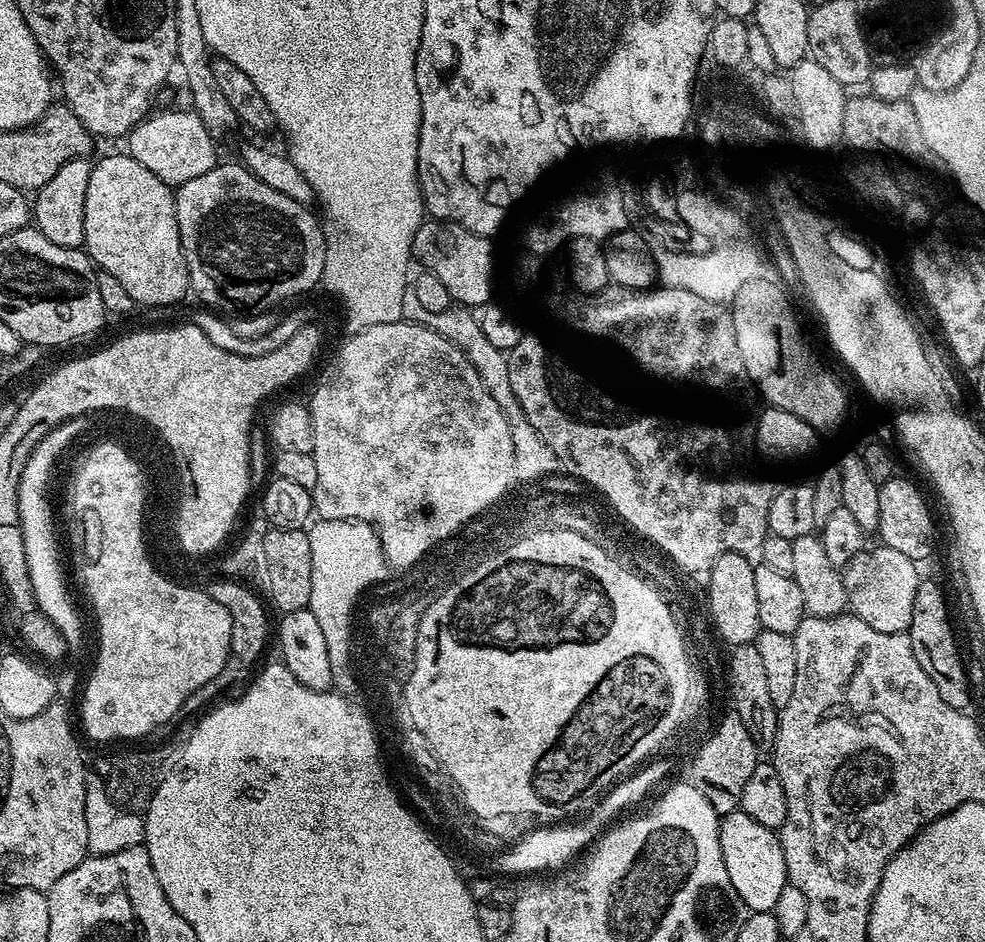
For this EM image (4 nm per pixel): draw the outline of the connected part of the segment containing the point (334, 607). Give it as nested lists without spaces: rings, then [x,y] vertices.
[[[317,519],[307,529],[307,533],[311,554],[308,608],[317,619],[325,637],[332,688],[339,694],[350,696],[357,693],[360,687],[358,680],[344,668],[348,654],[348,612],[354,596],[362,590],[362,586],[382,576],[382,566],[386,560],[384,551],[381,549],[380,539],[376,536],[376,529],[370,524]]]

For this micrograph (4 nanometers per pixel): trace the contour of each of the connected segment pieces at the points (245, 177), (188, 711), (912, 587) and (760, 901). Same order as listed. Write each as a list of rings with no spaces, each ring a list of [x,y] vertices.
[[[217,163],[215,168],[206,170],[206,174],[190,178],[190,182],[175,189],[178,234],[188,283],[194,296],[196,292],[197,298],[204,303],[201,305],[224,314],[272,310],[279,300],[300,296],[323,281],[328,249],[326,232],[320,229],[321,221],[315,211],[311,212],[311,207],[300,204],[294,198],[286,198],[286,194],[266,186],[266,182],[257,178],[243,163],[235,163]]]
[[[216,578],[207,585],[206,591],[210,594],[210,598],[214,598],[214,602],[220,603],[226,609],[226,614],[230,614],[230,650],[228,651],[228,661],[224,663],[222,670],[218,670],[218,674],[214,678],[210,678],[210,682],[206,682],[206,686],[198,686],[198,690],[194,690],[194,694],[190,694],[186,698],[186,702],[182,702],[180,707],[181,717],[186,718],[186,716],[192,715],[192,717],[195,717],[197,714],[203,713],[209,705],[221,699],[219,696],[231,684],[238,683],[248,671],[251,673],[261,663],[260,655],[263,654],[264,647],[268,644],[269,609],[259,595],[256,597],[250,589],[243,588],[240,584],[244,585],[232,578]]]
[[[883,546],[875,547],[859,552],[843,569],[848,608],[855,616],[862,618],[866,626],[874,626],[874,630],[882,630],[886,634],[907,632],[922,573],[916,569],[919,568],[917,561],[906,558],[906,554]]]
[[[739,810],[725,812],[720,816],[720,849],[722,862],[726,862],[726,874],[730,874],[730,883],[734,890],[738,890],[738,898],[742,898],[749,913],[772,911],[782,890],[789,884],[779,835],[762,826],[762,822],[754,822],[750,814]]]

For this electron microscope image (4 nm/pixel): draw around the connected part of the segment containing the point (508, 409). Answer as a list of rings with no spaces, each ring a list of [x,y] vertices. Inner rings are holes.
[[[408,283],[402,292],[400,317],[408,323],[428,325],[428,328],[439,331],[443,337],[451,340],[460,348],[471,364],[475,366],[475,372],[478,374],[484,392],[489,394],[492,400],[494,400],[500,413],[503,414],[507,420],[512,442],[522,442],[522,440],[525,440],[525,442],[532,444],[532,442],[539,440],[539,437],[530,431],[526,425],[520,404],[517,402],[517,399],[513,397],[513,391],[510,390],[507,353],[503,349],[491,346],[490,342],[486,339],[486,334],[482,332],[479,317],[469,307],[460,306],[457,308],[449,308],[440,313],[432,313],[425,310],[412,284]],[[518,436],[522,436],[522,440],[518,440]]]

